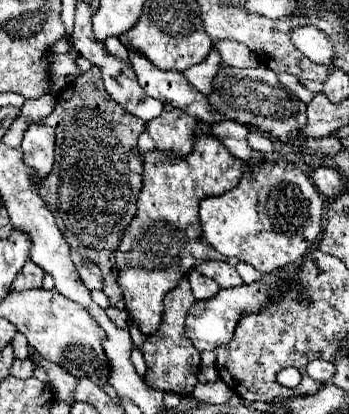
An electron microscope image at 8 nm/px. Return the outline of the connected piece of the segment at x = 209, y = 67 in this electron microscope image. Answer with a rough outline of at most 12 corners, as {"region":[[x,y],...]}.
{"region":[[216,50],[184,76],[206,96],[212,94],[212,82],[222,58]]}

